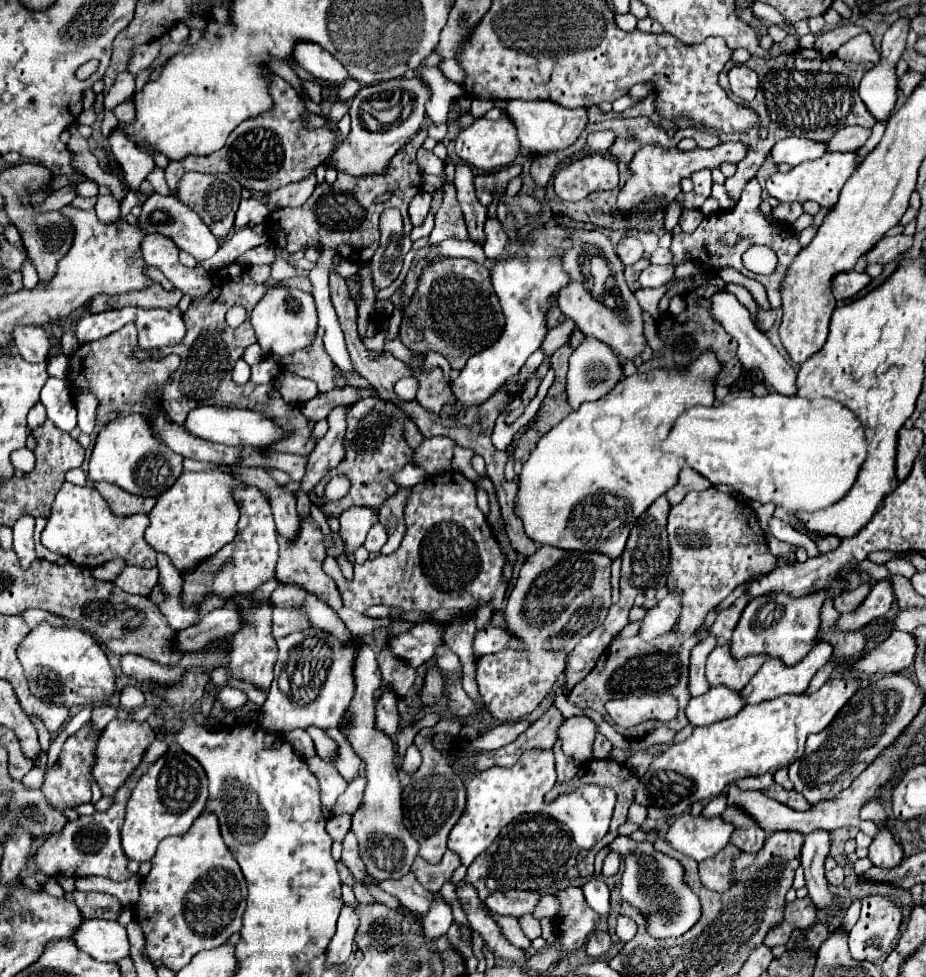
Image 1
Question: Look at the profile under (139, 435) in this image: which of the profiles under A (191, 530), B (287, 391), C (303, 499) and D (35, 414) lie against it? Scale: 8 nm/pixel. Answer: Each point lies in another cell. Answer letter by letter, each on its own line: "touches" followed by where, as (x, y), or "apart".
A: touches (170, 486)
B: apart
C: apart
D: apart

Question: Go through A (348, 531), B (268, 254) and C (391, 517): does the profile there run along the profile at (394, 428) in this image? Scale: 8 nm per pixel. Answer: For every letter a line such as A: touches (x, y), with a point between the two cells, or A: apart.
A: touches (354, 505)
B: apart
C: touches (389, 498)

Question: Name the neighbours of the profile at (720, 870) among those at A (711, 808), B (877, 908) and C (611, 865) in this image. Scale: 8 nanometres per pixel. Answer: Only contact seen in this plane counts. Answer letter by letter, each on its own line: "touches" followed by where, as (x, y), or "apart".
A: apart
B: apart
C: apart

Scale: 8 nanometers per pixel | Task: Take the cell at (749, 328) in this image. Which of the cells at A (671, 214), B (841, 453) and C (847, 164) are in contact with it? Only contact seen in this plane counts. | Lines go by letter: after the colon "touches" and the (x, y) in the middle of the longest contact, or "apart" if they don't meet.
A: apart
B: touches (777, 390)
C: apart

